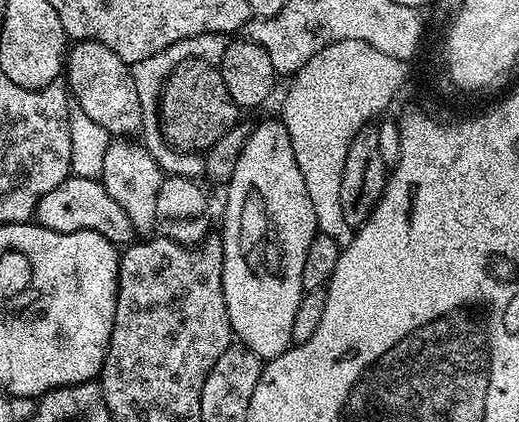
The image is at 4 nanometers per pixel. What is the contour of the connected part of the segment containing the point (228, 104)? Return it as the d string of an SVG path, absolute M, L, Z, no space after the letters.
M180 60L172 68L172 73L164 80L164 89L160 92L160 128L164 136L176 148L200 148L207 150L226 134L241 119L241 109L236 107L230 90L222 78L219 67L208 60Z

